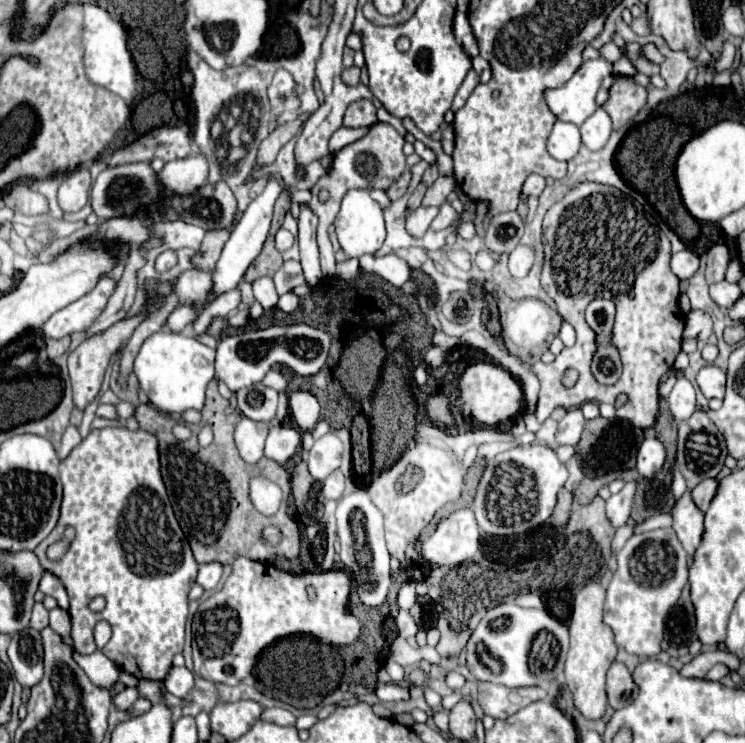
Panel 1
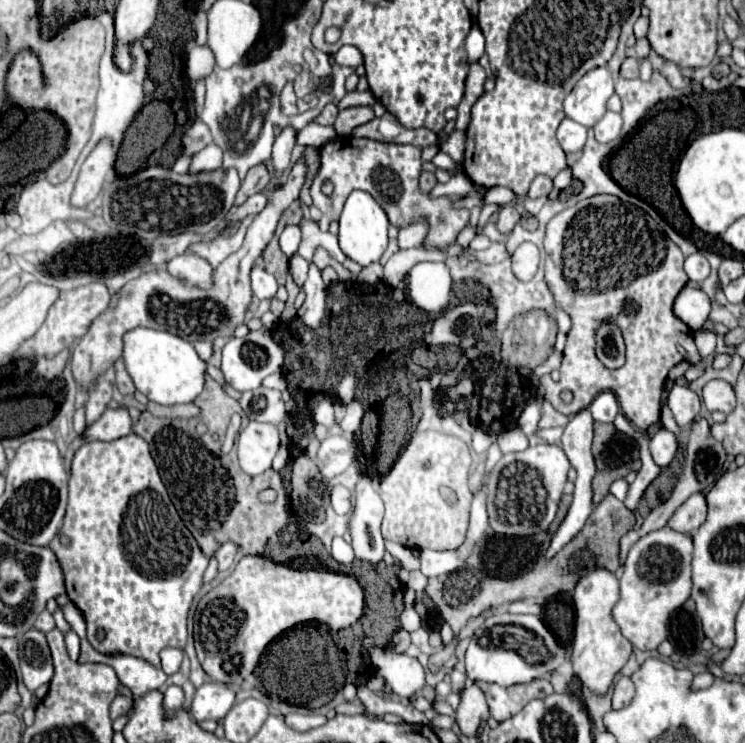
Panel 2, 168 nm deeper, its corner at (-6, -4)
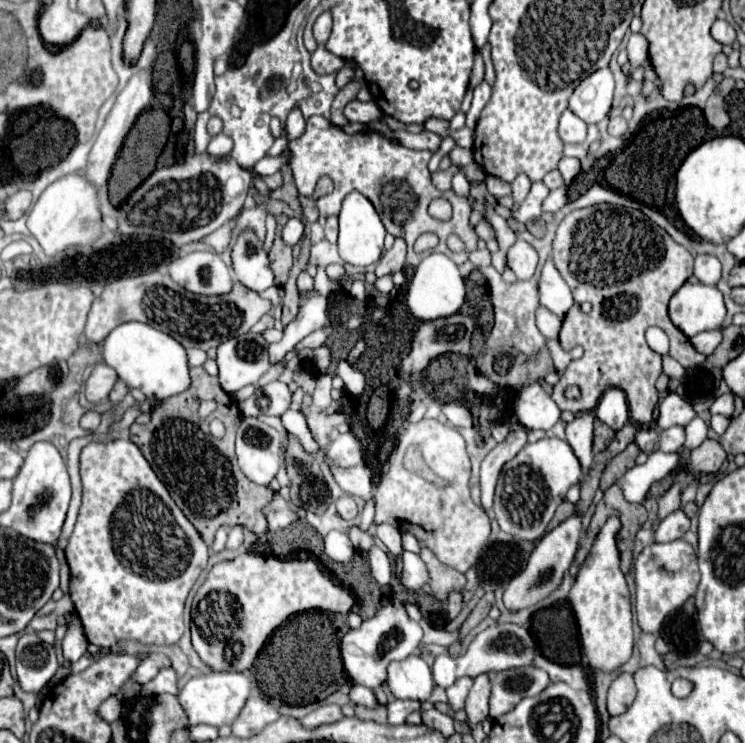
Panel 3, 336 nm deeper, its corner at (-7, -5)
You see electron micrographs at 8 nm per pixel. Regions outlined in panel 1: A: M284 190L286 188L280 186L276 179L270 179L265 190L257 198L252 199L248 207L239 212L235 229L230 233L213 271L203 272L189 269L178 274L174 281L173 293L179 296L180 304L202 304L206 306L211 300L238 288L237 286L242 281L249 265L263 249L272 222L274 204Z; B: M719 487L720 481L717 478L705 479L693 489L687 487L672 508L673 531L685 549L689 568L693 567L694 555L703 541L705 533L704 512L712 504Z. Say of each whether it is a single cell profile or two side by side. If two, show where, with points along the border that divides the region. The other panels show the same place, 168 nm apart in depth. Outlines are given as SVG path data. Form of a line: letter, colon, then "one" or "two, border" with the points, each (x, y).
A: two, border (211, 271), (210, 287), (208, 289), (208, 295), (211, 299)
B: two, border (692, 489), (692, 501), (703, 512)

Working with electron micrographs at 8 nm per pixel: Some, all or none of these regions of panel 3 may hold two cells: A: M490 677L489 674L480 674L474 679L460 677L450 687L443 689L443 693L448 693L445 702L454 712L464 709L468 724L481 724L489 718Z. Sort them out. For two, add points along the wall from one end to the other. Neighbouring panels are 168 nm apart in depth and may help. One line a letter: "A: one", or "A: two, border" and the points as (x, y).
A: two, border (473, 679), (464, 699), (463, 708)

